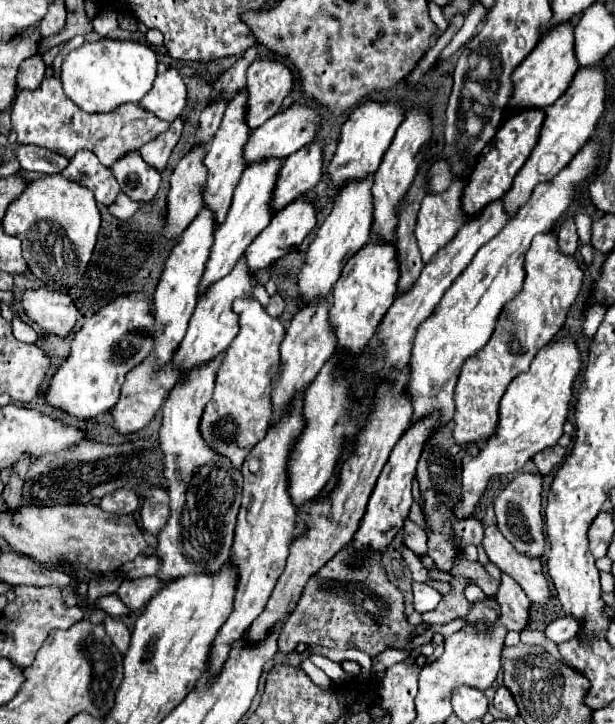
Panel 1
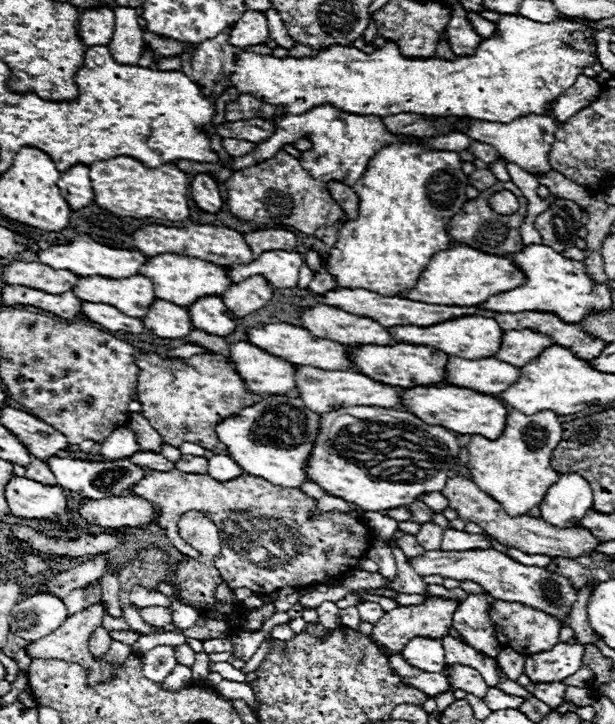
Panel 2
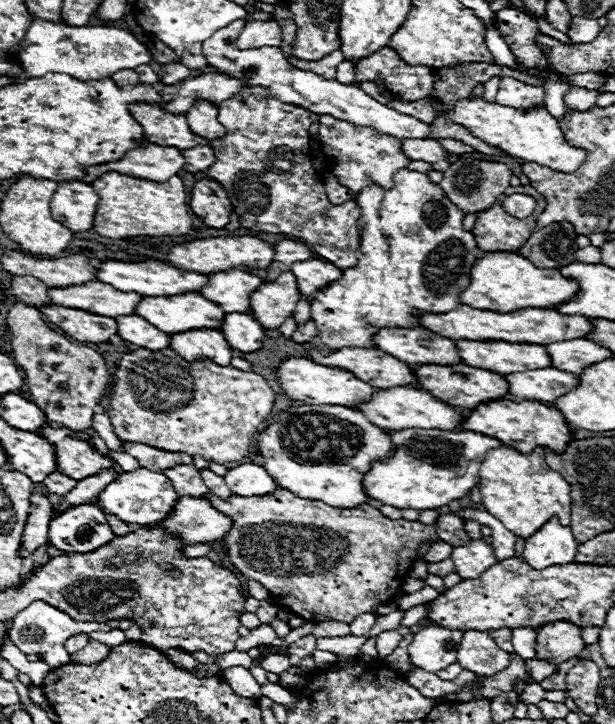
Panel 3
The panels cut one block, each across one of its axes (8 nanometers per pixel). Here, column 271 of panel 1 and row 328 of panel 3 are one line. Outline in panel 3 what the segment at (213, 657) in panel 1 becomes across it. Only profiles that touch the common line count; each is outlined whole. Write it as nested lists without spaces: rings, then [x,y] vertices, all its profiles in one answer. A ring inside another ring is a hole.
[[[458,306],[452,312],[446,314],[424,314],[422,324],[428,330],[436,330],[436,334],[444,334],[444,338],[452,340],[474,340],[474,342],[520,342],[520,344],[554,344],[562,340],[574,340],[574,338],[586,338],[592,330],[592,318],[586,316],[566,316],[556,310],[516,310],[508,314],[492,312],[492,310],[478,310],[472,306]]]

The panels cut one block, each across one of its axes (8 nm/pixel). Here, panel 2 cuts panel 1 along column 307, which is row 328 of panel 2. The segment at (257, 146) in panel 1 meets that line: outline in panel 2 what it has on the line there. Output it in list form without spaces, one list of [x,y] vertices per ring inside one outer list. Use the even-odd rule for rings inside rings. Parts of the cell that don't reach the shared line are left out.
[[[84,302],[84,314],[92,320],[104,326],[108,332],[128,332],[128,334],[142,334],[144,324],[140,318],[132,318],[122,314],[110,304],[96,304],[96,302]]]

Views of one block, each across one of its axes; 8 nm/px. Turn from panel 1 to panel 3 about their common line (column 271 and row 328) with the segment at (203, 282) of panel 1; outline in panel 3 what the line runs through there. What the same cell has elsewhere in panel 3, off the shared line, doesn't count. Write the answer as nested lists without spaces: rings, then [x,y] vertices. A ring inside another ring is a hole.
[[[178,294],[176,298],[142,298],[138,314],[166,334],[186,330],[220,330],[226,312],[202,294]]]

